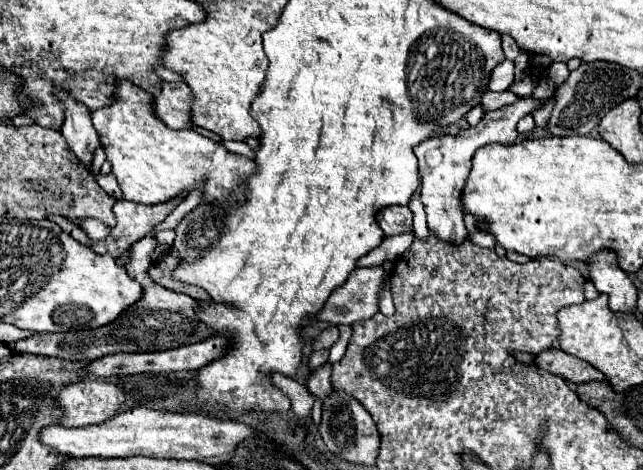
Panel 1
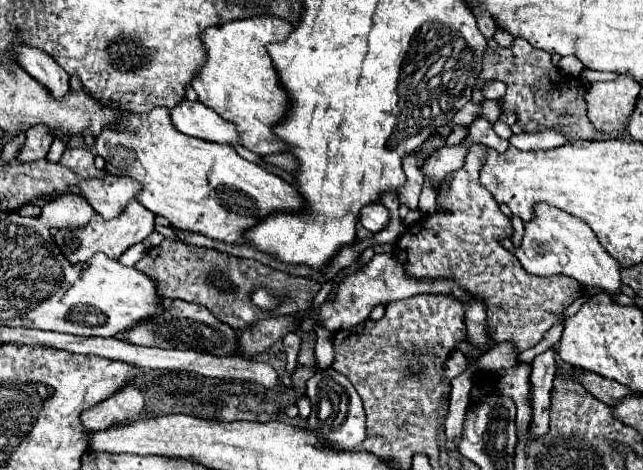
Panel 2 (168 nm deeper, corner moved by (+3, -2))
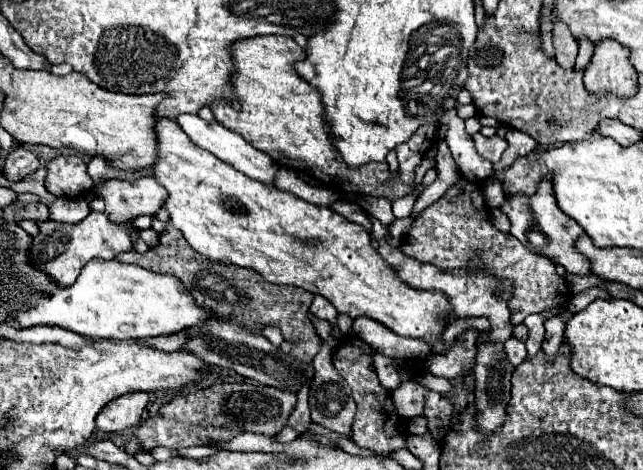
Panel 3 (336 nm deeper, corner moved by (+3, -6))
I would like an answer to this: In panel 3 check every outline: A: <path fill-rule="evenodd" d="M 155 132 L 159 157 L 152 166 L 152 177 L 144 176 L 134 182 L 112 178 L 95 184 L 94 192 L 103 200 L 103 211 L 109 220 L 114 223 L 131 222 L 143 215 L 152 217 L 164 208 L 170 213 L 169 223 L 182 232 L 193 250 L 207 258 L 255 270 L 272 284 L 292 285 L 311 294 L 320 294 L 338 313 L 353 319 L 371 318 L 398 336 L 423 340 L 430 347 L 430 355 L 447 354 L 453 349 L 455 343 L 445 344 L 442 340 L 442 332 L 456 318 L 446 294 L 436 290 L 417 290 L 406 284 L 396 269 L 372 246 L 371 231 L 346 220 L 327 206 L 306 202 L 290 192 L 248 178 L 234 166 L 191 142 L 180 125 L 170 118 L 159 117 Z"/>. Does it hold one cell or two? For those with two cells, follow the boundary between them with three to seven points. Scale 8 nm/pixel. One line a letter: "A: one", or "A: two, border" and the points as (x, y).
A: two, border (152, 177), (166, 191), (167, 197), (163, 202), (163, 207)

